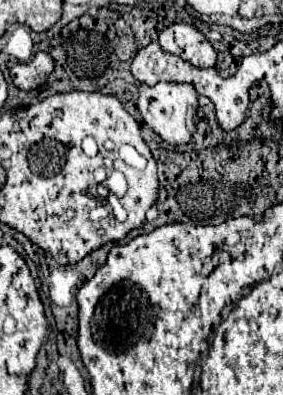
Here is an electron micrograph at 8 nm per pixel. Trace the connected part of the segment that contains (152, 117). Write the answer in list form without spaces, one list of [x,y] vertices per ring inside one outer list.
[[[157,83],[155,87],[141,85],[137,109],[141,111],[143,123],[149,125],[169,145],[187,145],[195,133],[197,113],[197,91],[189,83]]]

